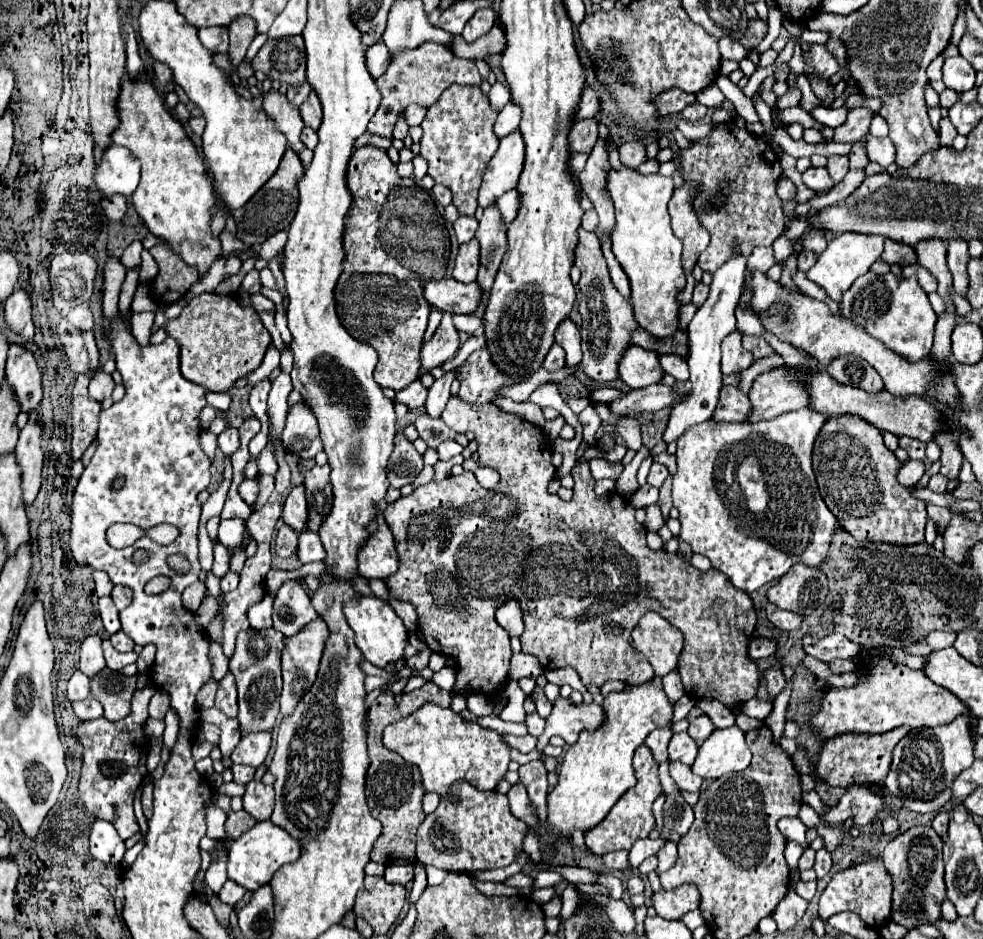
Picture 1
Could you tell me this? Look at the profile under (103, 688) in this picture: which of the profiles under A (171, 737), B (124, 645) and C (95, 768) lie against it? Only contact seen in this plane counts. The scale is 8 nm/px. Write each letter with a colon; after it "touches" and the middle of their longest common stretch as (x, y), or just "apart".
A: apart
B: apart
C: touches (124, 716)

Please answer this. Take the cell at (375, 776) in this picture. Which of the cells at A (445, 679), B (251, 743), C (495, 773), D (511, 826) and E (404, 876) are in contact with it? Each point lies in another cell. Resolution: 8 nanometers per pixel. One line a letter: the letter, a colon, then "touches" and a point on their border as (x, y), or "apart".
A: touches (439, 686)
B: apart
C: touches (398, 752)
D: touches (416, 838)
E: touches (399, 863)

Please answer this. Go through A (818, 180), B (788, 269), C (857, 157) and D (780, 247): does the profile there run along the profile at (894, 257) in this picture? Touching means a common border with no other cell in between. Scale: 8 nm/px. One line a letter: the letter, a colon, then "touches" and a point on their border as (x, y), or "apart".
A: apart
B: apart
C: apart
D: apart

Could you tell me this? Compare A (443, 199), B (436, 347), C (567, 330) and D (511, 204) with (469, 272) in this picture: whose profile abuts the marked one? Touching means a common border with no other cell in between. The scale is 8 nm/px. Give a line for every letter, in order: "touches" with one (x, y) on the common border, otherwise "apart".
A: apart
B: apart
C: apart
D: apart

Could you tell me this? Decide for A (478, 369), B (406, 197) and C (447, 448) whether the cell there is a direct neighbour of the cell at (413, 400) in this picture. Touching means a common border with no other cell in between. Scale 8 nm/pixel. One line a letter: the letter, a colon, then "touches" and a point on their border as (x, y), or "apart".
A: apart
B: touches (407, 385)
C: apart

